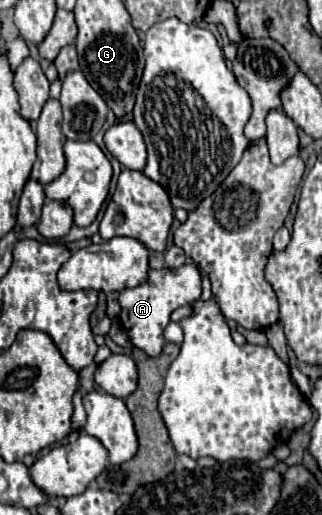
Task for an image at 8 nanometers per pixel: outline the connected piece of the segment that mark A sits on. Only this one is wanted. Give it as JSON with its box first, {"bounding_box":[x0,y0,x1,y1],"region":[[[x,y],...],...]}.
{"bounding_box":[119,263,201,357],"region":[[[185,263],[175,271],[173,269],[151,269],[143,285],[121,291],[119,321],[137,349],[145,351],[149,357],[157,357],[165,345],[163,329],[171,321],[171,313],[183,305],[193,305],[199,299],[199,295],[201,295],[201,273],[197,265]]]}

